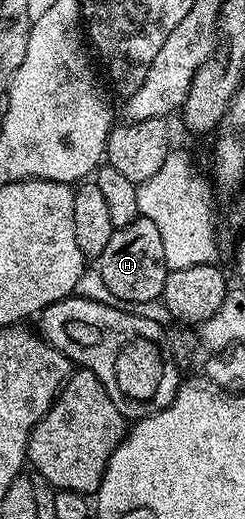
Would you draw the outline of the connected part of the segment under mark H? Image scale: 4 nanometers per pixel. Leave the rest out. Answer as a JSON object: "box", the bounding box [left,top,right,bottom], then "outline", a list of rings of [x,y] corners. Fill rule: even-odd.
{"box":[98,217,169,303],"outline":[[[139,217],[130,227],[113,229],[106,251],[98,259],[98,270],[103,282],[122,301],[143,303],[162,298],[162,287],[169,273],[166,251],[162,247],[162,234],[150,219]]]}

